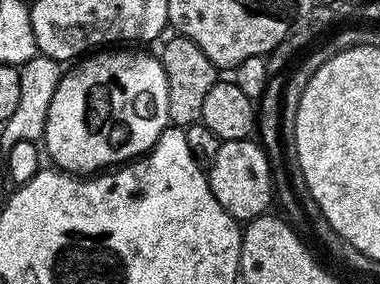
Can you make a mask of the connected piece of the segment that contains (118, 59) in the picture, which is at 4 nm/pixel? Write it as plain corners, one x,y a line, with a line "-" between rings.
121,50
118,54
95,52
74,65
75,70
64,73
53,94
43,137
43,152
62,172
88,177
136,160
151,149
169,124
167,110
167,78
156,55
136,54

